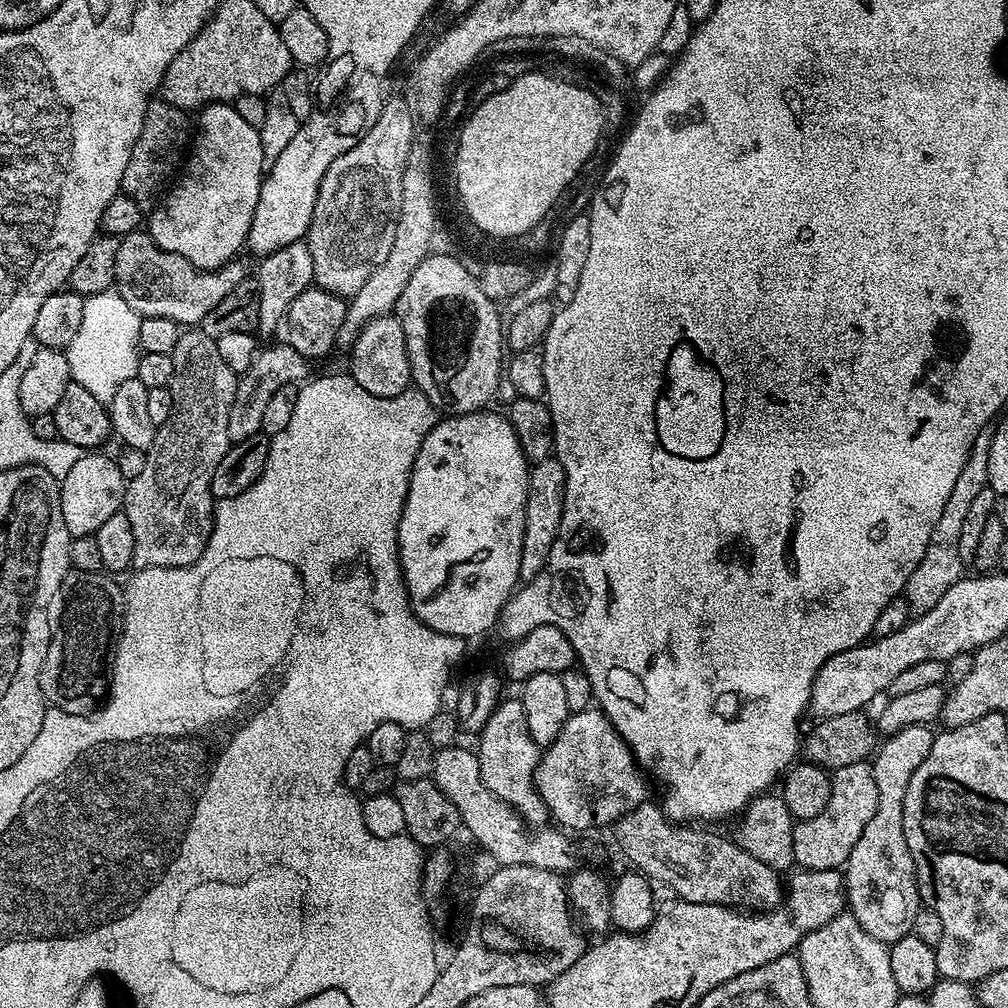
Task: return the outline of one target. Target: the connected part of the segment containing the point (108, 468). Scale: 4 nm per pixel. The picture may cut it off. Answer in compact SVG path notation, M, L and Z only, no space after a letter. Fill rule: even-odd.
M96 450L77 455L74 466L70 466L70 474L60 481L60 505L62 518L66 522L69 536L90 536L107 522L115 512L124 506L124 490L126 482L122 478L122 470L118 470L115 459L111 455L99 456Z

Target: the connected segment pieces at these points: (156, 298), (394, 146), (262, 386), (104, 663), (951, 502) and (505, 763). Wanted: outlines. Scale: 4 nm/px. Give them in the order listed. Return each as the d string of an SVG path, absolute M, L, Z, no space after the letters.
M137 230L120 237L118 258L114 260L114 287L142 318L170 318L181 326L196 326L234 286L249 279L250 268L248 272L241 260L233 258L220 268L210 270L196 268L180 254L160 249L147 231Z
M403 98L389 99L384 105L378 122L374 122L374 126L370 131L353 148L346 150L346 154L342 154L338 158L334 158L334 162L330 162L330 170L326 170L326 174L322 178L322 186L318 190L318 198L314 202L314 218L310 222L306 237L310 258L314 258L312 278L315 287L325 288L327 292L332 292L335 296L351 298L355 296L358 290L362 290L362 282L366 282L366 278L370 278L370 274L374 274L374 270L378 270L378 266L382 266L382 262L386 262L386 258L390 255L390 250L394 247L394 230L398 222L398 210L402 206L402 174L406 170L406 158L410 154L411 145L412 115L410 114L410 106L407 100Z
M286 342L272 344L269 348L261 347L252 365L237 379L234 402L230 406L229 441L245 440L255 432L261 431L262 414L265 413L266 402L270 401L271 395L287 384L299 385L307 381L310 376L308 368L310 368L309 361Z
M70 570L60 583L58 600L64 605L60 608L60 621L57 619L52 629L50 646L46 650L46 658L40 671L40 689L51 707L71 716L93 715L105 703L110 692L112 666L116 663L116 644L120 640L120 627L124 624L124 589L111 579L115 580L100 570Z
M987 427L980 431L978 438L974 438L974 446L966 458L966 466L962 466L962 474L958 474L958 482L954 482L954 490L950 490L950 498L946 498L946 506L938 517L938 523L934 525L934 534L930 534L926 554L906 582L902 596L908 601L913 613L919 614L930 610L934 602L940 601L942 594L946 594L946 590L950 590L950 586L954 586L954 582L958 582L965 575L966 566L958 554L958 537L962 534L966 513L974 503L975 496L983 488L988 487L986 458L990 458L991 437L992 428Z
M523 699L504 700L492 709L484 727L478 733L480 748L480 773L482 782L490 786L490 790L502 802L506 802L516 812L524 823L529 826L540 826L549 819L548 807L536 789L536 767L542 755L541 745L530 738L530 725L526 723L526 710Z

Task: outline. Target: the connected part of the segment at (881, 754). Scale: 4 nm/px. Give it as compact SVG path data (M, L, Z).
M927 724L906 726L902 730L891 733L888 740L875 749L870 763L874 782L878 786L878 807L874 809L874 818L866 822L866 830L862 830L862 838L854 842L854 850L850 850L848 863L843 869L846 904L855 920L866 930L866 934L874 934L883 944L891 946L895 940L909 935L912 923L922 907L920 891L916 885L914 858L910 858L910 846L906 846L906 834L902 826L902 802L906 802L906 786L910 786L910 778L914 778L914 770L922 766L926 754L930 754L933 729Z

